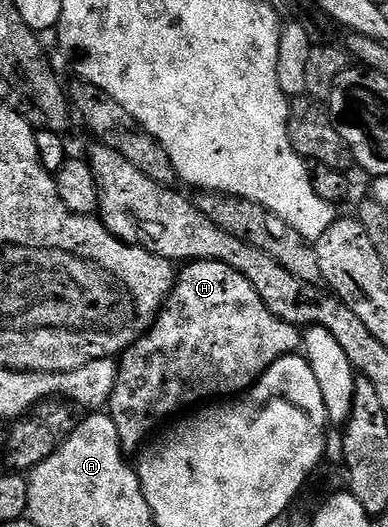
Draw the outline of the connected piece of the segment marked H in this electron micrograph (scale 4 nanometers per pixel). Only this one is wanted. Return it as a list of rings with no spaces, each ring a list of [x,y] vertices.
[[[192,261],[183,269],[186,270],[184,270],[183,273],[181,270],[181,272],[177,274],[174,283],[174,292],[166,298],[162,312],[159,313],[156,320],[154,320],[153,327],[150,328],[135,345],[128,347],[126,352],[121,354],[120,360],[118,361],[116,387],[112,391],[108,402],[108,412],[112,423],[116,423],[116,431],[120,435],[120,443],[122,444],[123,450],[126,451],[130,451],[130,449],[135,449],[135,451],[141,450],[147,438],[155,432],[153,429],[156,428],[161,421],[167,420],[166,422],[169,422],[171,418],[175,416],[173,413],[176,412],[181,405],[195,404],[194,406],[197,406],[199,404],[199,402],[197,403],[198,400],[202,400],[202,403],[206,403],[211,399],[230,399],[235,395],[245,393],[247,389],[253,387],[253,385],[265,375],[268,371],[268,367],[272,367],[272,363],[276,363],[282,357],[297,354],[302,344],[302,333],[300,332],[299,326],[290,325],[284,319],[274,317],[272,311],[268,311],[264,299],[260,299],[256,287],[252,287],[252,283],[248,283],[248,279],[244,279],[244,275],[240,275],[232,267],[228,267],[219,261]]]

